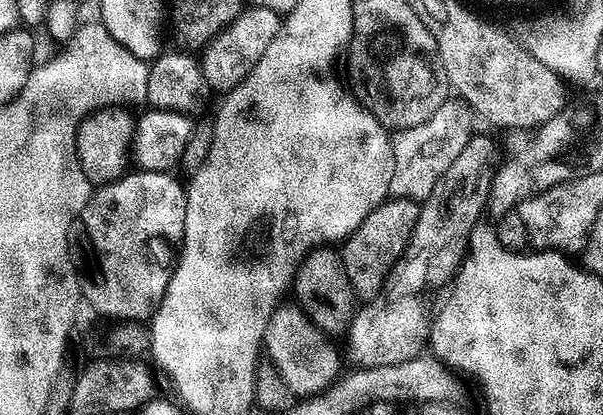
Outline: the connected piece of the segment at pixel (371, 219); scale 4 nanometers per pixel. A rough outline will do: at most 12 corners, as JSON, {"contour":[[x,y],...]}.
{"contour":[[388,197],[342,243],[349,284],[376,298],[420,203]]}

